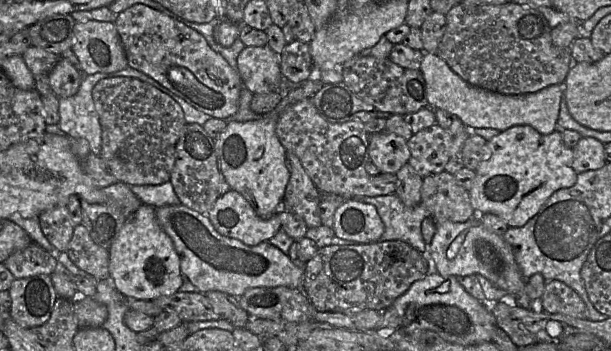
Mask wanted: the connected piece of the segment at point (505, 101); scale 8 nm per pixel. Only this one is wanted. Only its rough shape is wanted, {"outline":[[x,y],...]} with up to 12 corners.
{"outline":[[424,52],[428,106],[466,126],[557,129],[565,82],[502,94]]}

